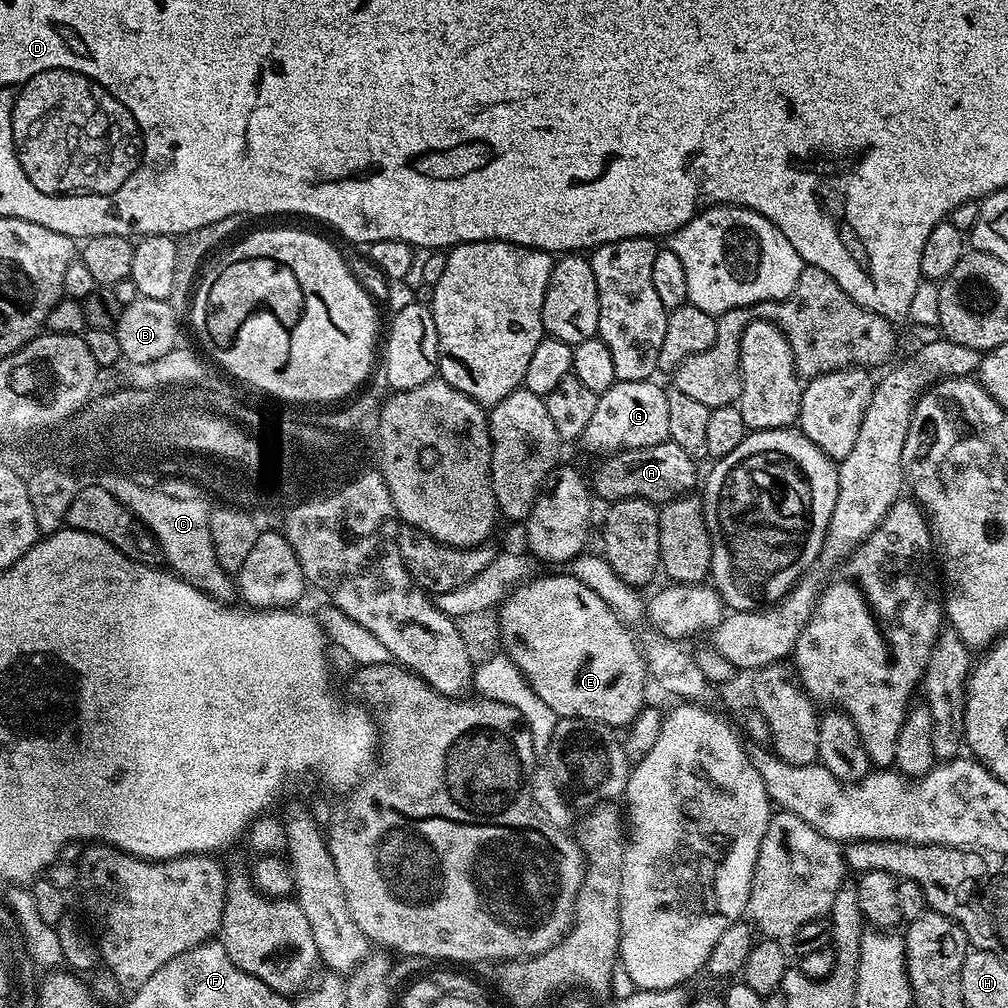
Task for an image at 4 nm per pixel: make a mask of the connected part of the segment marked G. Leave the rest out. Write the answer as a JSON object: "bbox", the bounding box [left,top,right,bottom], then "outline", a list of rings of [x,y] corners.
{"bbox":[579,379,670,454],"outline":[[[655,379],[642,382],[617,380],[614,386],[610,386],[610,390],[600,393],[598,407],[594,409],[590,423],[579,438],[579,443],[584,444],[585,450],[611,454],[665,443],[670,430],[666,391],[656,383]]]}

